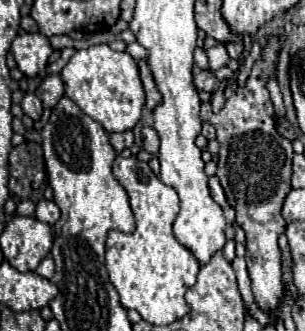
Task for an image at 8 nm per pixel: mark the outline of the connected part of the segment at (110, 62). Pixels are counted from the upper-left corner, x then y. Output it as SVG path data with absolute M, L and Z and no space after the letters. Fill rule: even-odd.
M105 43L79 49L63 67L61 79L65 83L65 95L73 99L83 113L101 123L107 133L133 129L139 121L145 105L145 93L139 79L139 67L129 53L113 51Z

